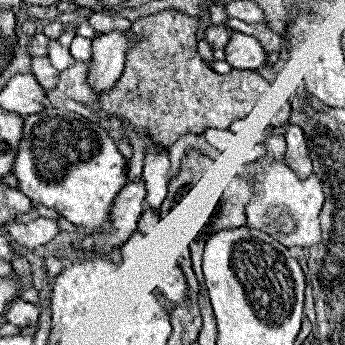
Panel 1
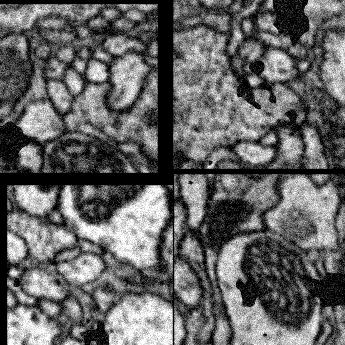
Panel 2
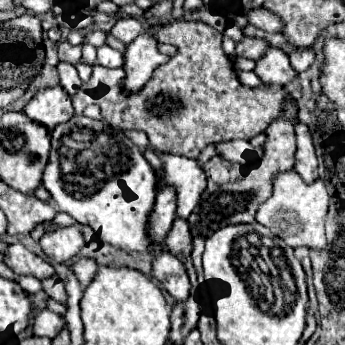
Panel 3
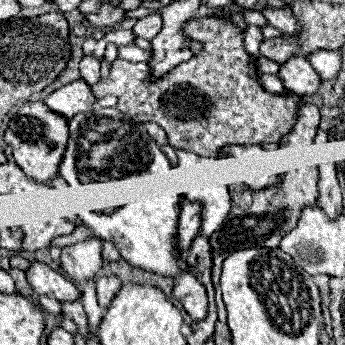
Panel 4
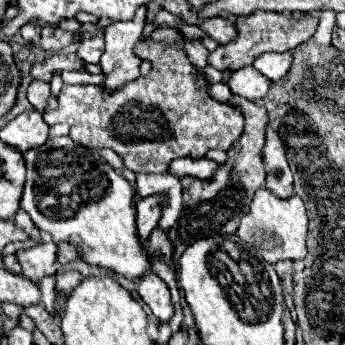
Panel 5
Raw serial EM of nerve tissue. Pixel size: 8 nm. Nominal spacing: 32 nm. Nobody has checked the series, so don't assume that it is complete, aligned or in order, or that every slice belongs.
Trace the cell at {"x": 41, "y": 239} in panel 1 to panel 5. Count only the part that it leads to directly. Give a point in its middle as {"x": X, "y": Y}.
{"x": 38, "y": 263}

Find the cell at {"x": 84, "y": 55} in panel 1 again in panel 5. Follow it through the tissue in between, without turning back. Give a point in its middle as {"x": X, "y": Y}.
{"x": 80, "y": 77}

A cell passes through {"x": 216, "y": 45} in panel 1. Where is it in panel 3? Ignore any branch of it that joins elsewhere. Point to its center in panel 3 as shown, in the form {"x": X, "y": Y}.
{"x": 248, "y": 47}

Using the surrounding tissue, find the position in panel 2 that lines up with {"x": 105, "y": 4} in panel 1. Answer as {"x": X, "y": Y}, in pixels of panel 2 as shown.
{"x": 120, "y": 28}

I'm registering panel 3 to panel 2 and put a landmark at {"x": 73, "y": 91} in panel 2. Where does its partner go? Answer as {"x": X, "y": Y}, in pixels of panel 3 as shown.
{"x": 82, "y": 76}

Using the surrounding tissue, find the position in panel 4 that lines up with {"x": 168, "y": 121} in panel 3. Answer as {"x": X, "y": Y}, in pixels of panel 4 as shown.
{"x": 186, "y": 118}

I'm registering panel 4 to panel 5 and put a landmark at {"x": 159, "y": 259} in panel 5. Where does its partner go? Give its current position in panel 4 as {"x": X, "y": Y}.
{"x": 201, "y": 261}

